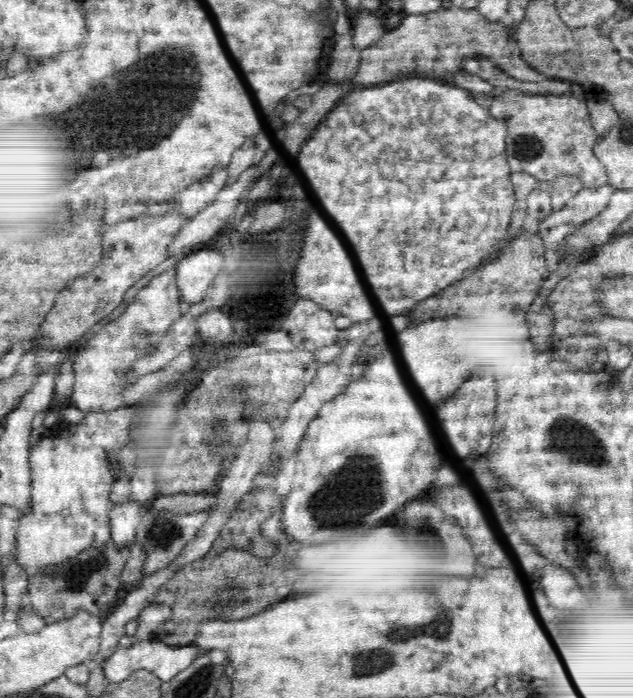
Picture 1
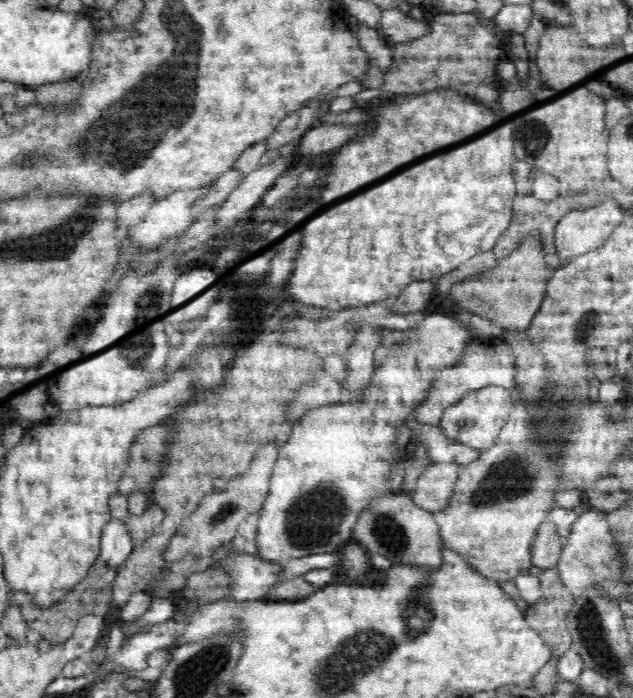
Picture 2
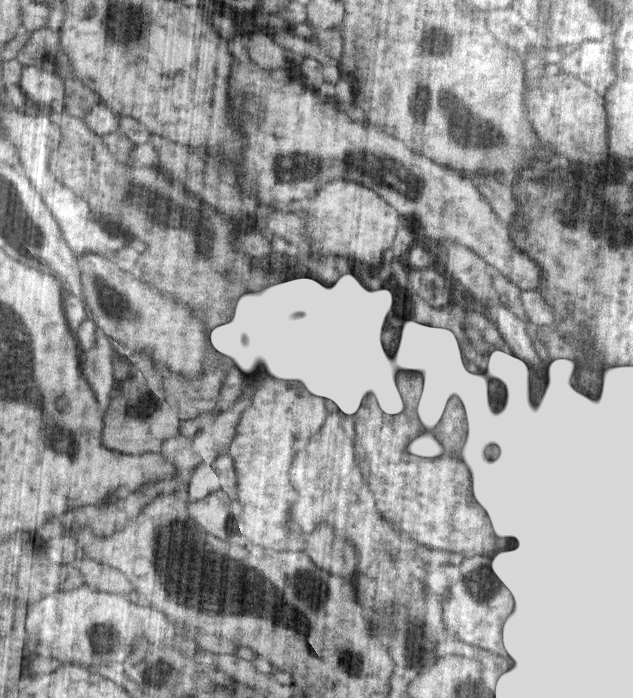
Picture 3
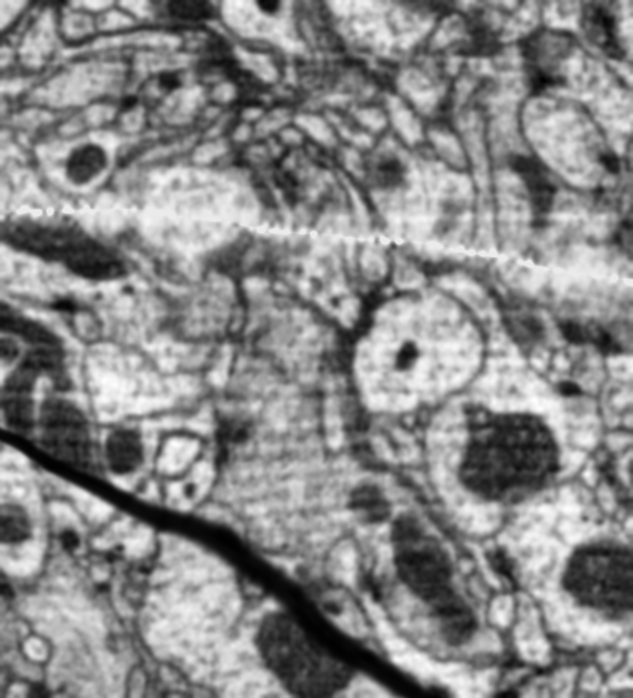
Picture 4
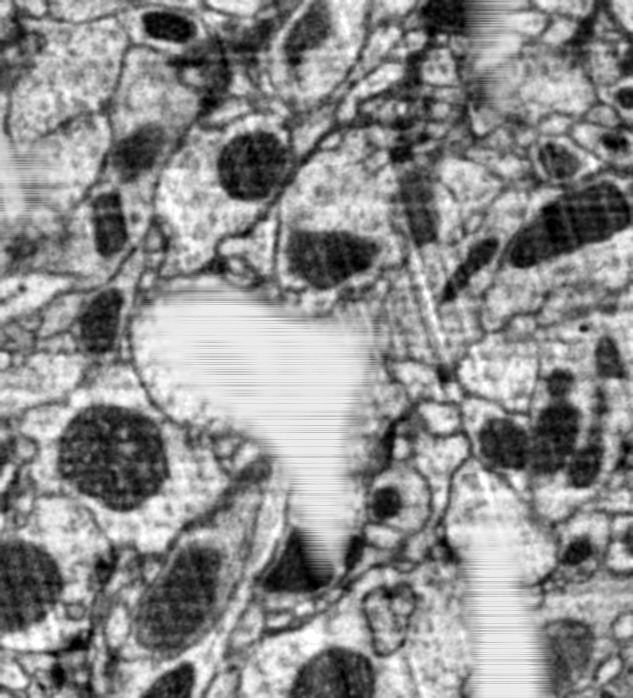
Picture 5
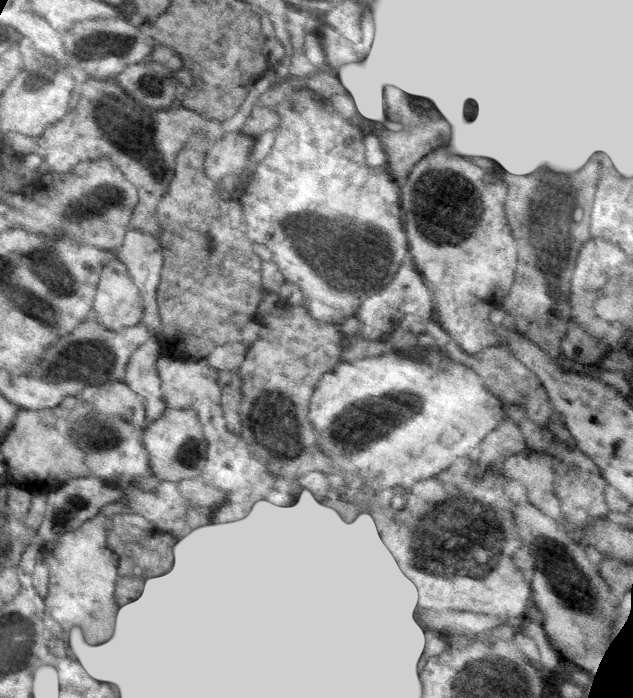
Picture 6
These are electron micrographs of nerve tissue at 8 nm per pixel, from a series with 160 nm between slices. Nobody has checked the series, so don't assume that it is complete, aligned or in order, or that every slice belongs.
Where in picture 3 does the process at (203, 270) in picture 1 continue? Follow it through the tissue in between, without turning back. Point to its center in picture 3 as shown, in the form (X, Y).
(354, 222)

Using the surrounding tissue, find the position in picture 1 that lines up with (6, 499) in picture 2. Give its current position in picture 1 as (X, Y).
(17, 506)

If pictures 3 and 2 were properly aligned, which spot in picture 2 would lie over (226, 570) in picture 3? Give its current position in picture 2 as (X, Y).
(535, 421)

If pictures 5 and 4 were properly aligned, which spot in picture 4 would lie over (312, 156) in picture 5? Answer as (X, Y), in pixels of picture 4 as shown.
(324, 162)

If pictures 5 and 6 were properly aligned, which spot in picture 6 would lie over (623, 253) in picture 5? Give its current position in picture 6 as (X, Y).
(73, 139)

